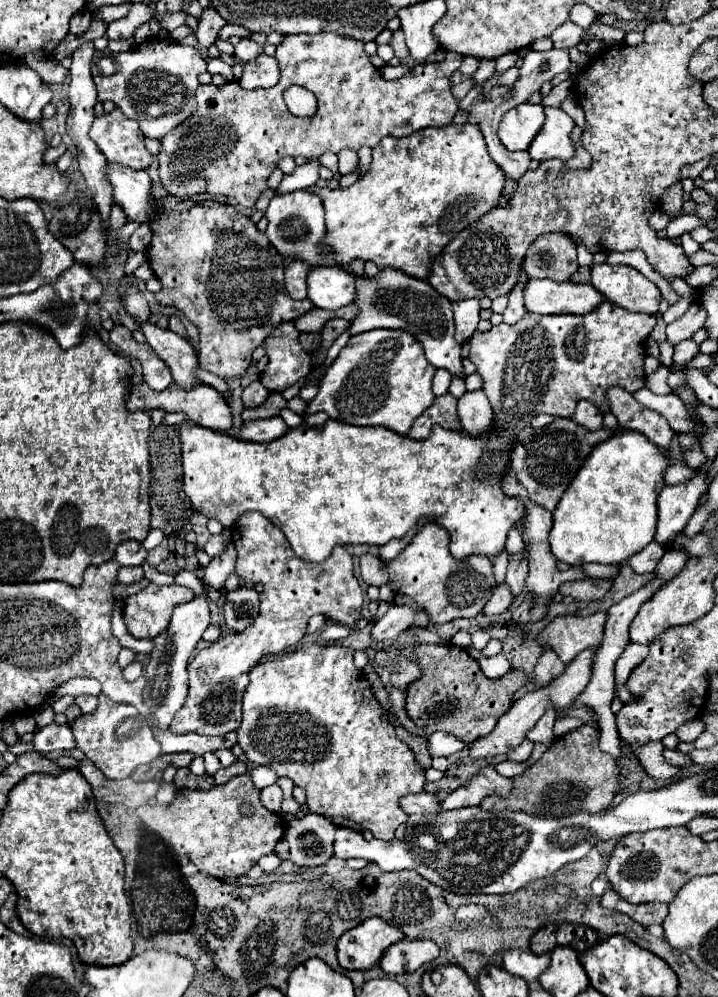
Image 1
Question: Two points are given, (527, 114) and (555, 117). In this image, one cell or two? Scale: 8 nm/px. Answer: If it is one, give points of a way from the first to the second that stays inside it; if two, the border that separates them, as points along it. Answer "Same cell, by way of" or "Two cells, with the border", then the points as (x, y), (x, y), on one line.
Two cells, with the border (527, 152), (527, 150), (530, 148), (530, 145), (532, 144), (532, 141), (536, 138), (536, 135), (538, 135), (540, 129), (544, 126), (545, 108)

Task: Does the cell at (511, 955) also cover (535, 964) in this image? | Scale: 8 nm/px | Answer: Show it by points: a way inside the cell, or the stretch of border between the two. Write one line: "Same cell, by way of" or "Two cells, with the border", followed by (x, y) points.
Same cell, by way of (528, 971)

